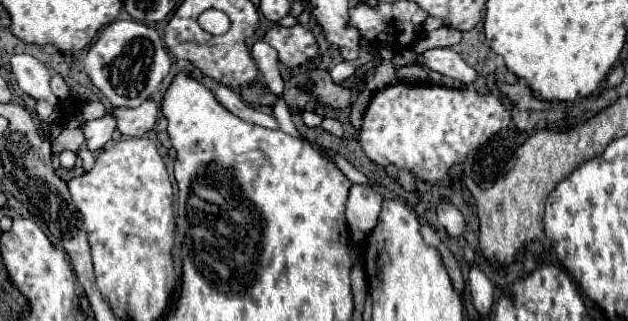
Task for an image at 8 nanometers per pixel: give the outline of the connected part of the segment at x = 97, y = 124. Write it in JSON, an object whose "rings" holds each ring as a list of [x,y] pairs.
{"rings":[[[104,116],[92,122],[84,124],[84,138],[86,138],[86,146],[90,152],[98,152],[104,148],[104,144],[112,138],[114,130],[116,130],[116,122],[112,116]]]}

